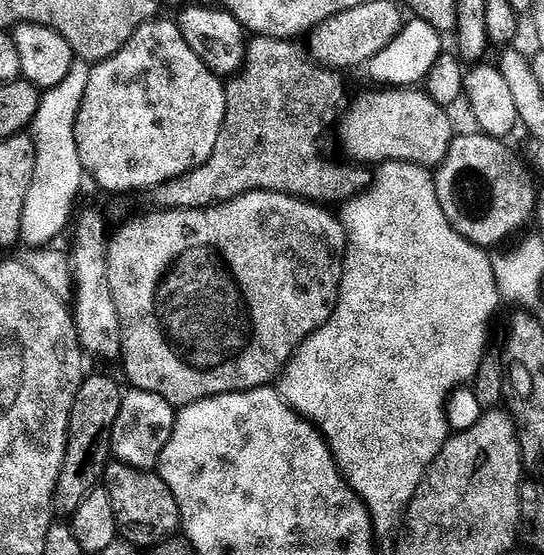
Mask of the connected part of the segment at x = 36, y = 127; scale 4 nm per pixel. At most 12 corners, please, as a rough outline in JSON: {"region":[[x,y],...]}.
{"region":[[72,67],[40,95],[21,240],[66,230],[85,180],[75,118],[91,73]]}

